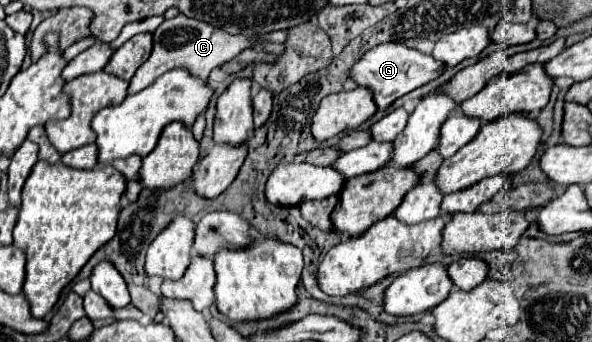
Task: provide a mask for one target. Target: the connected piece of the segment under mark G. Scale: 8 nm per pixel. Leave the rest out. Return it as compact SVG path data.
M389 42L389 44L379 44L375 48L371 48L351 70L351 78L359 84L359 86L367 86L373 90L373 98L377 102L379 110L387 110L397 98L401 98L403 94L439 78L443 74L445 66L441 62L437 62L433 56L421 54L415 48L407 48L399 42Z

